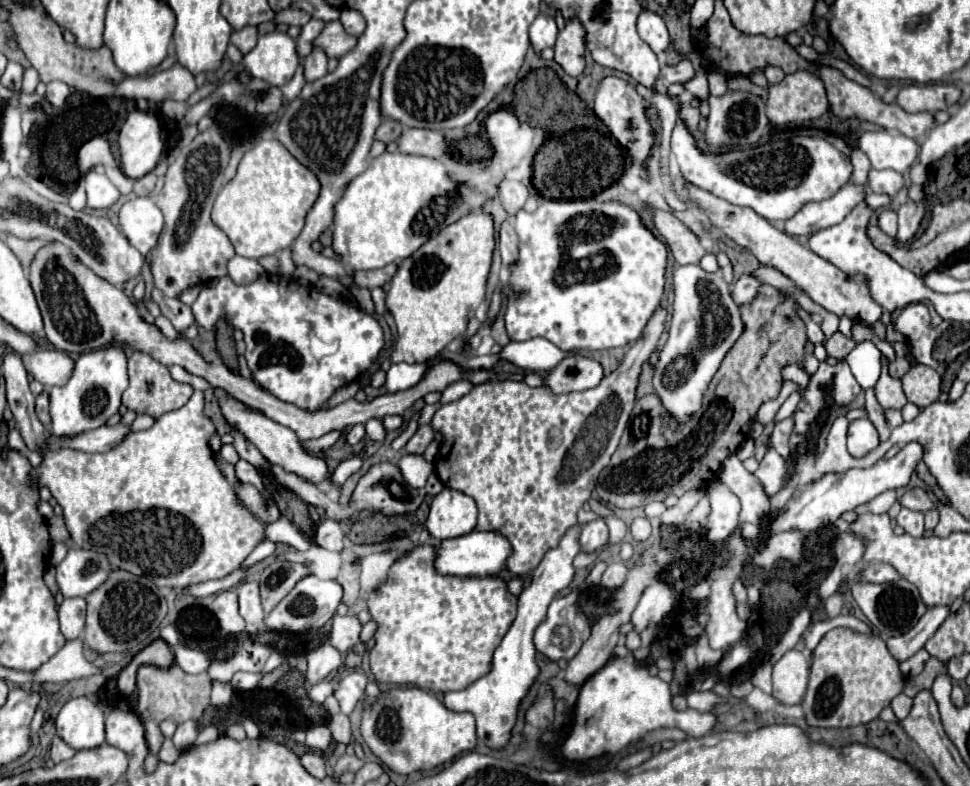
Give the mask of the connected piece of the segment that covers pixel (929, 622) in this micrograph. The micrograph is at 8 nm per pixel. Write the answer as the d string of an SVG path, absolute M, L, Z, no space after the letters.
M936 605L936 607L928 607L928 611L922 615L922 619L904 635L900 637L890 637L888 649L892 651L892 655L898 661L906 661L910 659L914 653L918 653L924 643L936 633L936 629L942 625L942 621L950 615L950 607L948 605Z

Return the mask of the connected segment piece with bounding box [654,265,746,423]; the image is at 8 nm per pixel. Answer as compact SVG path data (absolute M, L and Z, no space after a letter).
M678 265L674 269L672 307L672 325L656 365L654 389L668 413L678 423L684 423L700 409L708 383L746 325L740 315L740 305L732 299L730 285L718 273L708 273L700 265Z

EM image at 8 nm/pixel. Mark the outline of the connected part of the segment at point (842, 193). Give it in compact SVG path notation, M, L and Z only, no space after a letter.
M846 183L832 199L818 201L818 203L804 203L798 213L784 221L784 231L788 235L812 235L820 229L838 225L844 221L848 211L856 207L866 197L868 189L854 187L852 183Z

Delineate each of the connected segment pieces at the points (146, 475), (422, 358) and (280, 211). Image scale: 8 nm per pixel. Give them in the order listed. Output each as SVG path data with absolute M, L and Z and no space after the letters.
M194 391L194 395L190 397L190 401L184 407L180 407L176 411L164 413L146 431L130 433L128 439L124 439L124 443L116 445L112 451L106 451L106 453L84 453L84 451L62 447L62 449L48 451L44 455L44 463L38 469L34 469L34 475L36 475L40 485L44 485L44 487L48 487L52 491L54 499L64 509L66 527L68 527L68 531L70 531L70 535L72 535L72 539L74 539L74 543L78 547L92 549L92 551L104 551L108 555L108 559L112 559L112 565L116 569L124 569L124 571L134 573L134 575L150 577L158 587L172 587L172 589L184 589L184 587L194 585L194 583L204 583L204 581L210 581L210 579L224 577L224 575L228 575L230 571L234 571L236 567L240 567L244 563L244 559L254 551L254 547L264 541L266 525L260 523L244 507L244 503L240 501L240 497L236 493L236 487L232 483L228 483L228 479L220 473L220 469L216 465L216 459L214 459L214 451L210 449L210 443L208 443L216 429L214 429L212 421L202 411L204 411L204 395L202 395L202 391Z
M472 213L448 225L436 239L424 243L398 265L386 293L386 309L394 317L398 329L398 341L390 355L392 363L426 363L466 331L470 317L484 301L492 251L492 217L486 213Z
M262 139L242 157L236 177L218 193L212 221L228 235L238 255L260 259L294 243L318 195L318 177L292 157L280 141Z

